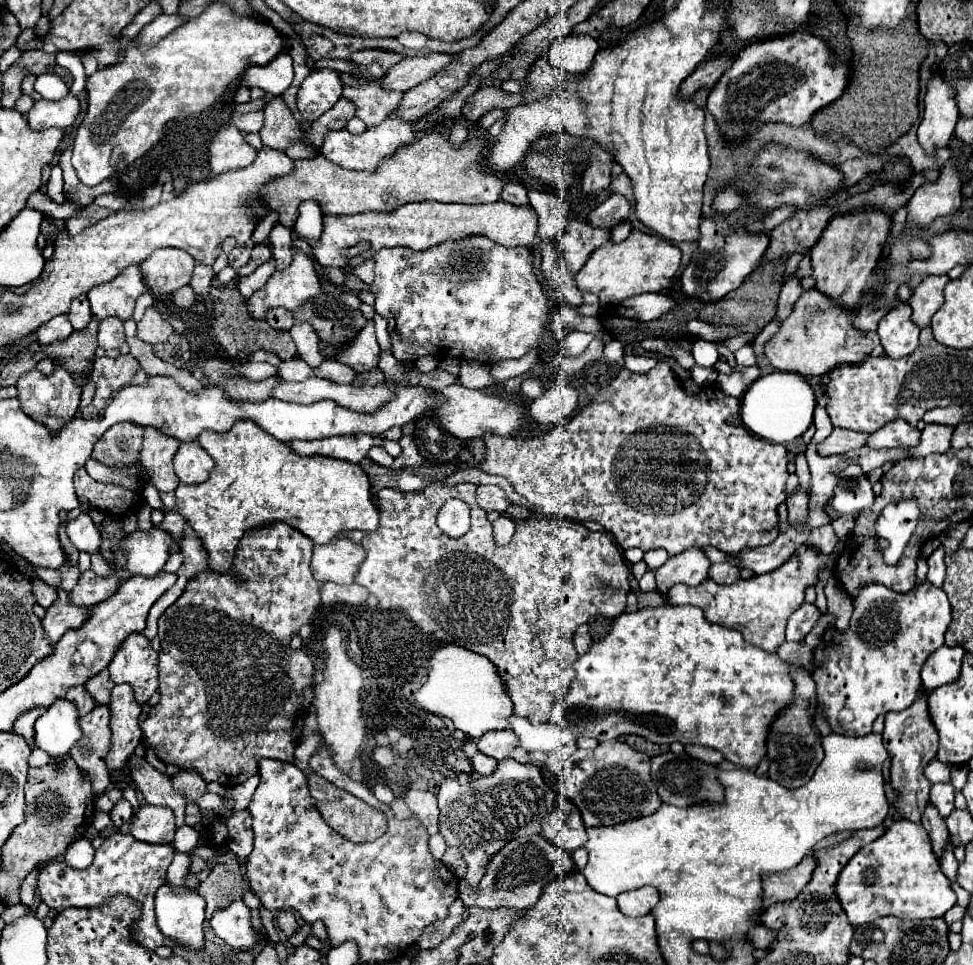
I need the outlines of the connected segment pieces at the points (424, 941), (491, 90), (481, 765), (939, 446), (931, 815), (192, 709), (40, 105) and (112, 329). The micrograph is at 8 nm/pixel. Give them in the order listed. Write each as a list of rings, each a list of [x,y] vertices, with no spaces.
[[[458,899],[458,901],[452,903],[450,915],[448,915],[444,921],[436,921],[436,923],[432,923],[432,925],[428,925],[428,927],[424,929],[424,933],[422,933],[420,939],[418,939],[418,947],[420,947],[420,949],[432,949],[432,947],[436,947],[438,943],[442,943],[442,941],[454,931],[454,927],[462,921],[462,917],[464,917],[464,905],[462,905],[462,901]]]
[[[482,87],[480,91],[476,91],[466,101],[466,107],[462,109],[462,115],[466,115],[466,119],[470,123],[476,123],[490,109],[508,109],[508,107],[516,107],[524,101],[526,101],[526,91],[506,95],[506,91],[502,91],[500,87]]]
[[[480,751],[474,753],[474,757],[470,759],[470,763],[472,763],[474,771],[480,773],[480,775],[492,775],[494,769],[496,769],[496,765],[498,765],[496,759],[490,759],[488,755],[484,755],[484,753],[480,753]]]
[[[936,423],[926,425],[918,447],[914,447],[914,451],[902,451],[902,459],[904,457],[926,457],[928,453],[945,453],[946,449],[950,449],[952,433],[954,433],[954,427],[950,425],[936,425]]]
[[[930,803],[930,807],[922,813],[922,825],[928,831],[930,839],[932,839],[932,847],[936,855],[942,855],[942,849],[948,843],[948,831],[946,831],[946,823],[944,819],[938,815],[938,809]]]
[[[276,521],[272,525],[254,527],[242,537],[230,571],[226,571],[226,573],[212,571],[212,569],[200,571],[194,579],[190,579],[190,583],[186,585],[180,599],[176,603],[172,603],[162,613],[162,617],[158,619],[158,637],[160,637],[160,653],[158,653],[158,657],[160,657],[158,659],[160,687],[158,687],[158,691],[162,693],[162,699],[158,705],[152,707],[148,719],[142,723],[146,761],[152,767],[156,767],[160,773],[174,775],[182,769],[198,769],[206,781],[220,781],[222,785],[240,785],[258,771],[258,761],[262,757],[270,757],[270,759],[278,759],[278,761],[292,761],[292,751],[294,751],[294,747],[298,743],[298,735],[302,731],[300,723],[308,715],[308,709],[312,703],[314,679],[312,679],[310,657],[302,651],[294,651],[288,643],[290,643],[290,637],[294,633],[298,633],[300,627],[312,619],[314,609],[320,605],[320,583],[314,579],[312,569],[310,569],[312,547],[314,547],[312,539],[298,533],[288,523]]]
[[[68,95],[60,101],[46,101],[40,99],[32,105],[28,111],[28,125],[34,131],[48,129],[48,127],[58,127],[58,129],[68,129],[80,113],[80,103],[74,95]]]
[[[106,319],[100,323],[100,331],[98,331],[98,345],[102,349],[120,349],[120,345],[124,343],[124,327],[120,319]]]

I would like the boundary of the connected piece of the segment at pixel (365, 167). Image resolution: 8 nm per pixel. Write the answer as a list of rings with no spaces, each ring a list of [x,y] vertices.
[[[390,111],[382,123],[378,123],[376,127],[366,129],[366,131],[360,133],[360,135],[352,135],[348,129],[330,131],[330,135],[326,135],[326,139],[324,139],[324,145],[322,145],[320,153],[322,153],[328,161],[340,165],[342,169],[374,173],[374,171],[378,169],[378,165],[380,165],[382,159],[394,155],[400,147],[406,147],[406,145],[410,145],[410,143],[416,141],[418,133],[416,133],[414,127],[416,127],[418,121],[420,121],[420,119],[416,119],[414,123],[406,123],[404,119],[398,119],[398,115],[394,115],[394,111]]]

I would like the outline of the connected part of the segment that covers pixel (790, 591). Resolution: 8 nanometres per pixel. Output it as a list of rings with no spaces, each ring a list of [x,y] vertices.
[[[802,547],[800,551],[796,551],[794,557],[790,557],[788,563],[784,563],[772,573],[756,575],[752,579],[742,579],[734,583],[732,587],[716,585],[712,579],[706,579],[698,587],[674,585],[668,591],[668,601],[670,605],[686,605],[686,603],[696,605],[704,609],[706,619],[710,619],[710,623],[736,629],[742,633],[742,637],[748,643],[762,647],[764,651],[776,653],[778,647],[784,643],[784,629],[786,629],[788,617],[804,603],[804,589],[816,583],[820,567],[834,563],[834,561],[836,561],[834,553],[822,557],[814,549]]]

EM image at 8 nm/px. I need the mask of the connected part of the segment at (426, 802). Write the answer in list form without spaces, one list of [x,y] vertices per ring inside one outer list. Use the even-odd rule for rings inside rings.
[[[410,789],[404,793],[404,801],[408,809],[426,825],[430,835],[438,833],[438,803],[436,795],[432,791],[422,791],[422,789]]]

